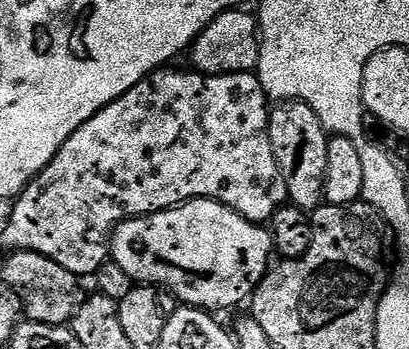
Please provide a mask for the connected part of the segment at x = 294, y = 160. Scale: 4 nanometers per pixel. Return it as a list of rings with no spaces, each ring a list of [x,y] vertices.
[[[280,101],[268,112],[270,149],[278,161],[278,169],[286,181],[291,206],[301,207],[309,213],[324,203],[324,182],[326,181],[326,149],[329,132],[324,130],[318,113],[310,105],[295,101]]]

